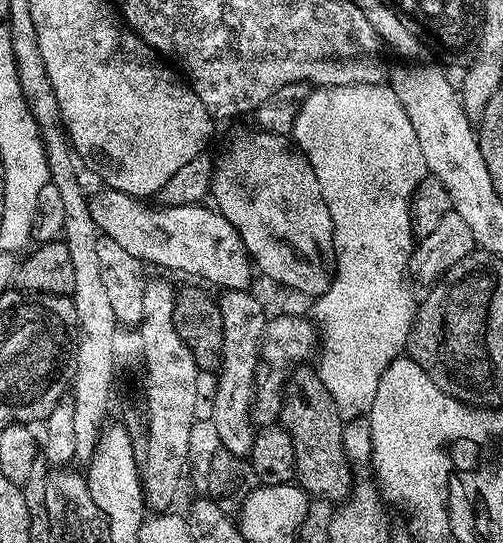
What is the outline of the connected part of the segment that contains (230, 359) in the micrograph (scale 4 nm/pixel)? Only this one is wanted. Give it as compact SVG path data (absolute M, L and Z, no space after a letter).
M232 289L217 298L224 323L224 343L222 364L216 373L218 382L214 385L214 406L210 409L214 433L218 436L217 444L232 455L244 458L249 458L254 446L256 425L252 420L252 406L255 401L255 377L268 320L268 313L262 310L261 303L252 294L250 291Z

